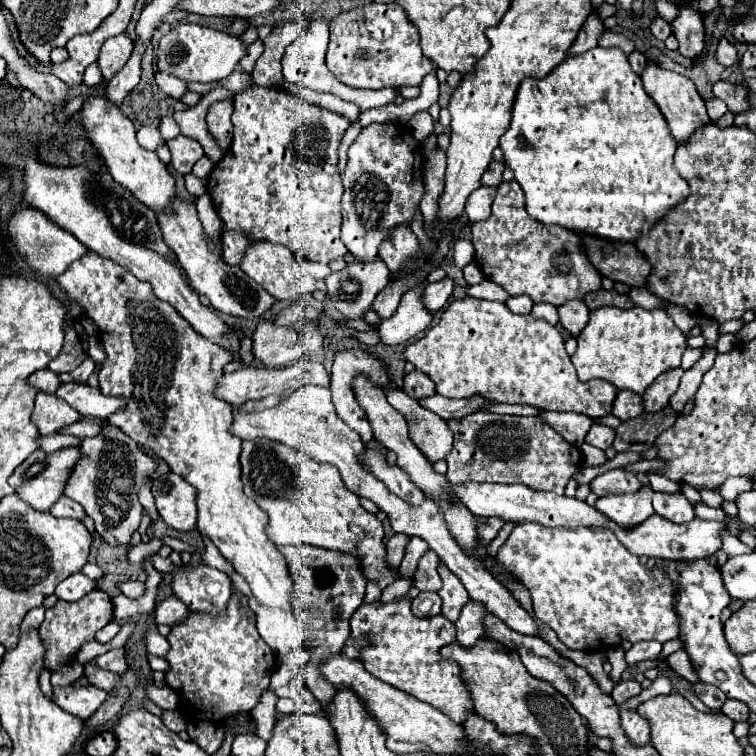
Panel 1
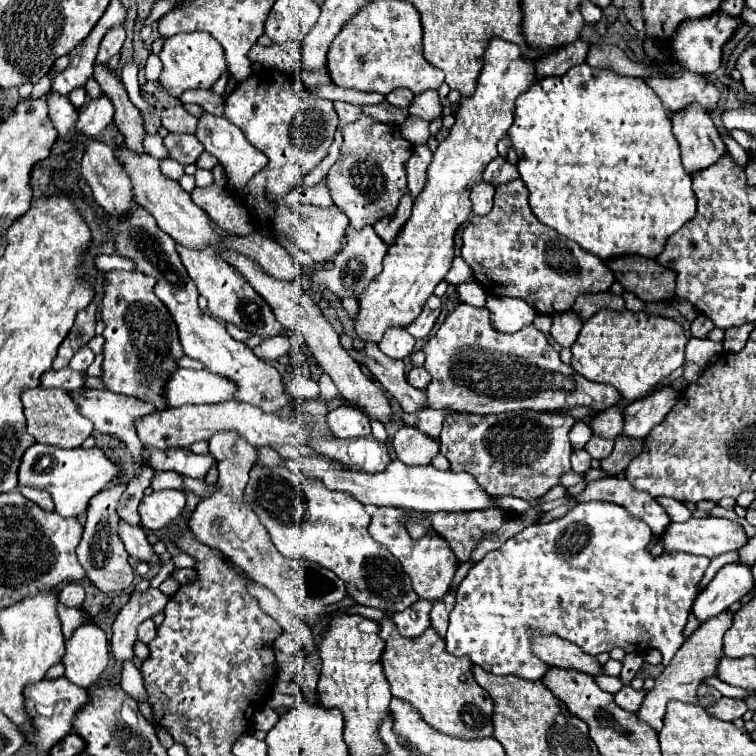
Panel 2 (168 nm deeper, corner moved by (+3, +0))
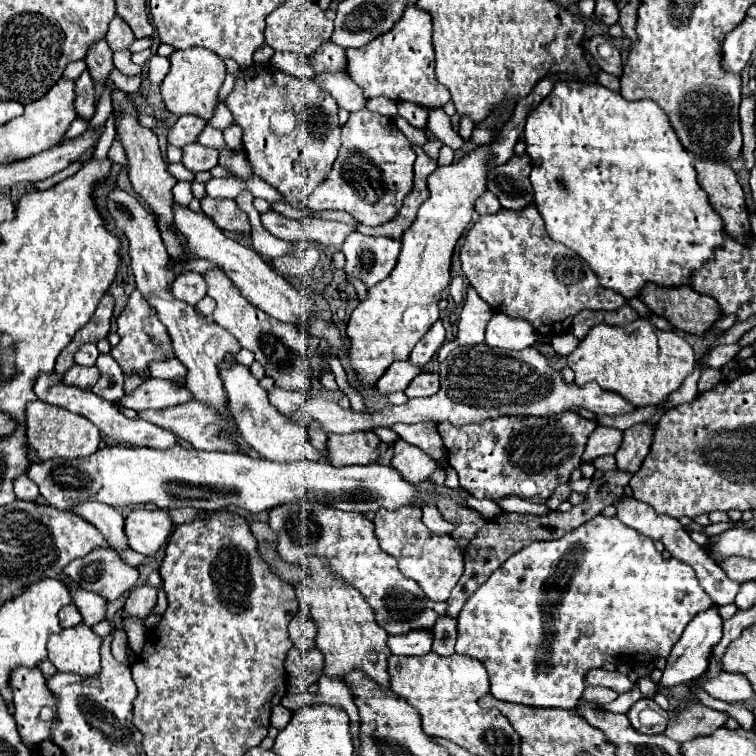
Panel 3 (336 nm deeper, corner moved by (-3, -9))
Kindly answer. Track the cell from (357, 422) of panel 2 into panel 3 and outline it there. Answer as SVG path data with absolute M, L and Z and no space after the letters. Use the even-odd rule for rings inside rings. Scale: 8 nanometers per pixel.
M372 431L360 433L330 433L328 435L328 461L332 465L366 465L378 461L378 447L380 439Z

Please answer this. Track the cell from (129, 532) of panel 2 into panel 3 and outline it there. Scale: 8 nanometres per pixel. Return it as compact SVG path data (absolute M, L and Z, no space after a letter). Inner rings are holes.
M90 501L90 503L78 505L74 513L86 519L88 523L92 523L114 549L120 549L120 551L130 549L128 535L124 533L124 515L114 507L98 501Z

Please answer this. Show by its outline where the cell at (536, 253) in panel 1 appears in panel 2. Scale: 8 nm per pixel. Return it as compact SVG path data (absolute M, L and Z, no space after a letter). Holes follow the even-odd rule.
M520 178L496 188L490 214L470 218L462 232L460 256L470 264L474 280L488 294L522 298L538 314L546 316L568 312L580 294L608 292L614 284L612 270L598 256L538 222Z

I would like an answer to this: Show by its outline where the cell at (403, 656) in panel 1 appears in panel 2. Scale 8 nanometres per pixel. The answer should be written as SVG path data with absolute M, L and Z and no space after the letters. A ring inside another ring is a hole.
M384 618L380 622L380 638L386 642L382 654L384 674L396 698L410 702L410 706L418 710L420 716L426 718L426 722L442 734L464 740L492 736L494 702L488 692L474 682L472 662L468 656L452 656L446 650L444 640L432 628L428 628L426 636L420 636L420 640L402 640L390 618Z

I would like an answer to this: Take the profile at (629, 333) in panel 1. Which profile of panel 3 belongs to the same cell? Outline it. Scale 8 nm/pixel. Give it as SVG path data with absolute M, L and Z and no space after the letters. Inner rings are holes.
M638 319L626 327L596 325L580 341L578 349L568 355L576 385L596 381L602 389L614 391L634 407L658 405L694 371L694 351L690 343L674 331L660 331L646 319Z

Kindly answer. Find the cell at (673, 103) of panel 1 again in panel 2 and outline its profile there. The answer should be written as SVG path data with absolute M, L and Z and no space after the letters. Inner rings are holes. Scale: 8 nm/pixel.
M690 104L686 112L672 114L672 124L674 136L680 140L682 164L688 174L696 174L716 164L726 154L726 144L714 122L698 104Z

